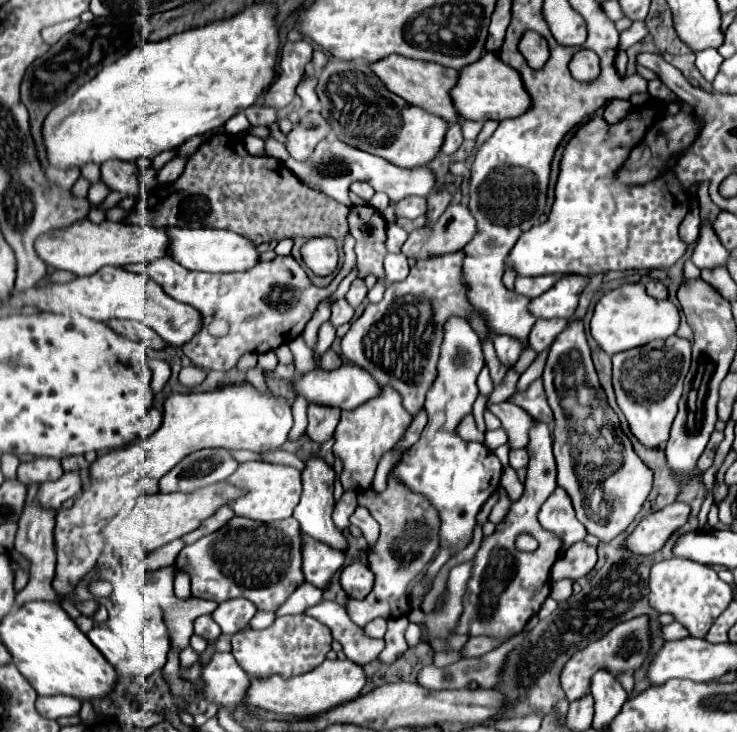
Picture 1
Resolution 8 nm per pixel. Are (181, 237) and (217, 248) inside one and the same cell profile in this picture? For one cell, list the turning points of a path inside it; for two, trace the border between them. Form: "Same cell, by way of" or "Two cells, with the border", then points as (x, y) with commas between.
Same cell, by way of (199, 240)

